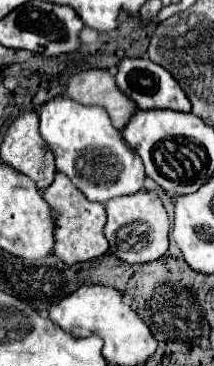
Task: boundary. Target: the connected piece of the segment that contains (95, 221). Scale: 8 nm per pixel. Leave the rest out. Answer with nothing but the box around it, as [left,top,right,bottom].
[43,173,109,263]

